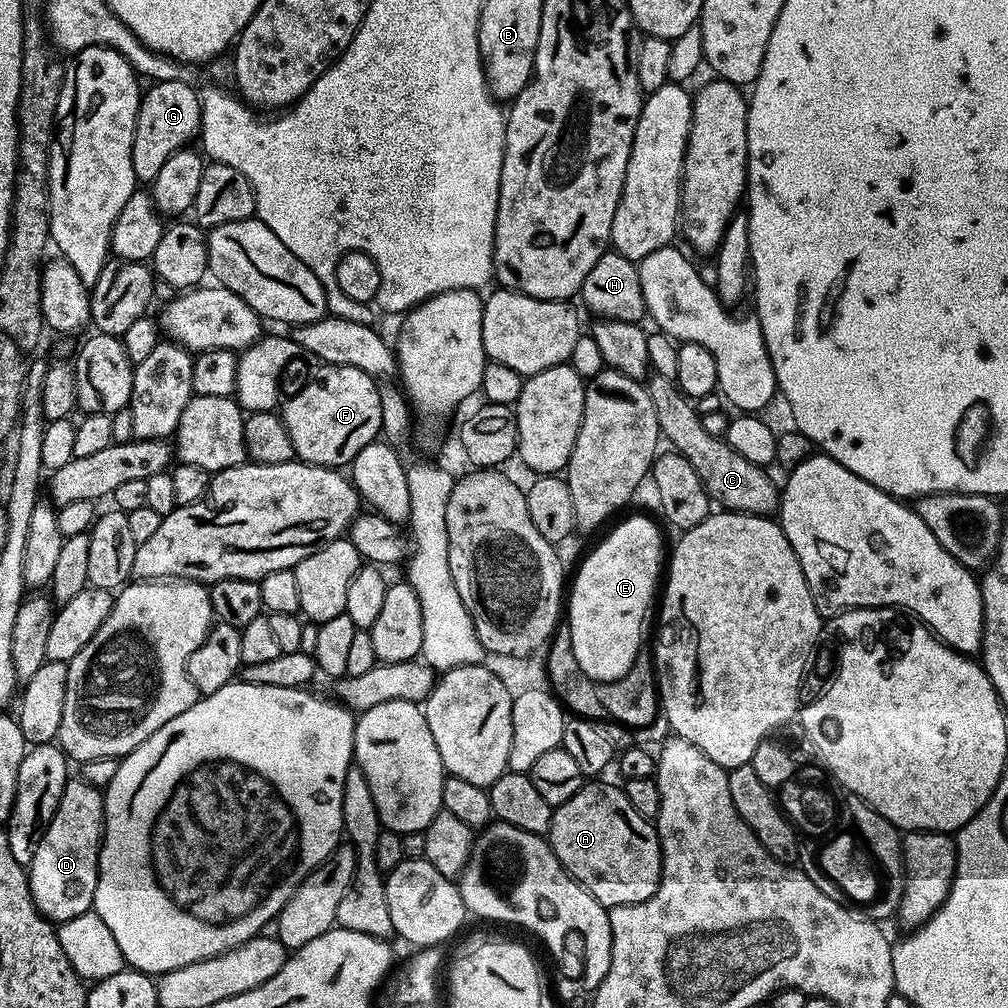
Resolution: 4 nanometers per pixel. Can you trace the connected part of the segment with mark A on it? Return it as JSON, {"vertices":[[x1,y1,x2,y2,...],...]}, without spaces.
{"vertices":[[600,782,585,783,574,798,553,811,552,827,546,833,552,852,569,876,577,880,602,907,609,909,646,902,660,884,660,839,656,837,653,821,642,818,642,814,630,806,630,798,626,798,623,787,596,783]]}

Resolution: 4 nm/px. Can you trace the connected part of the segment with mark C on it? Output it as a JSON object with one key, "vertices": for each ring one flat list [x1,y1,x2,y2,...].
{"vertices":[[651,373,646,382,656,409,661,437,681,453,699,475,711,499,723,509,752,515,771,515,779,507,779,487,761,465,748,462,721,437,707,433,695,405,670,379]]}

